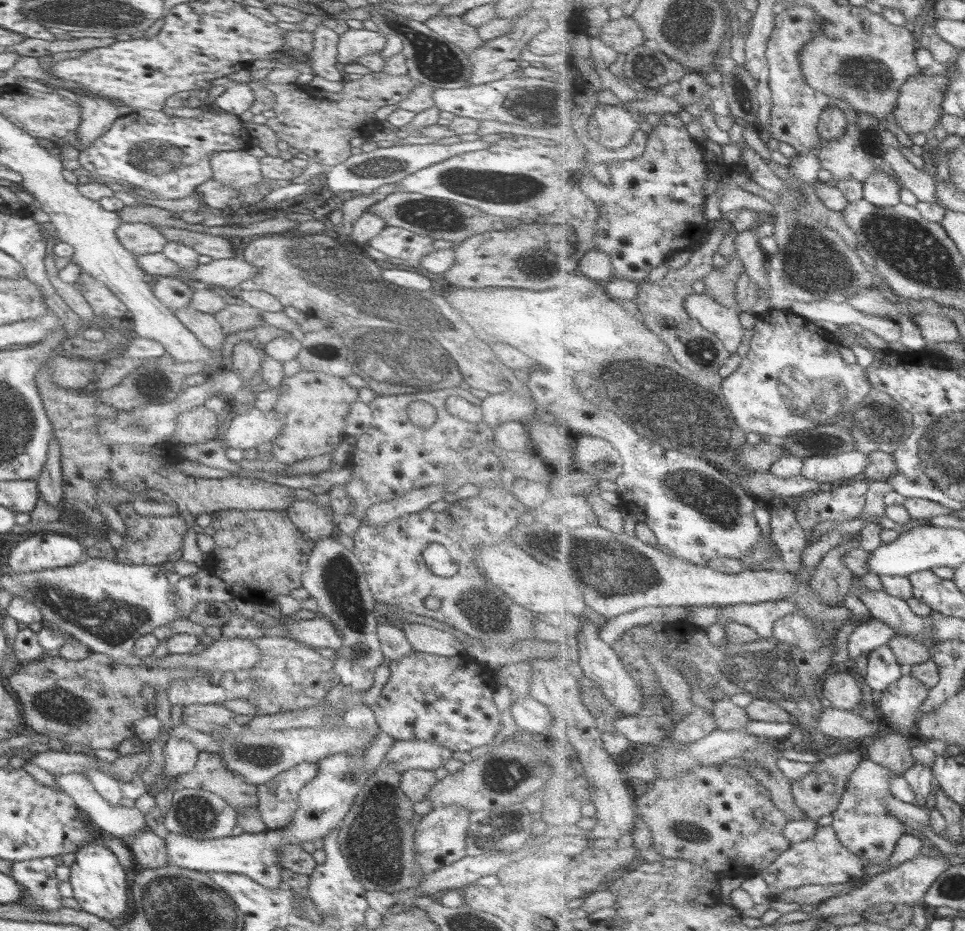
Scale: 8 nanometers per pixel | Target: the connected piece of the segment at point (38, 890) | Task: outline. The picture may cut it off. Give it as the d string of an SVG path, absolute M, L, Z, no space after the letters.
M53 858L13 862L9 876L22 886L24 894L18 900L19 904L46 911L61 907Z

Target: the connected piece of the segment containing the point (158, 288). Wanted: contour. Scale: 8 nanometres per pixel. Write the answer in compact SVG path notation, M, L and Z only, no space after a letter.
M172 276L158 277L151 287L155 298L171 312L187 305L192 297L193 289L181 279Z

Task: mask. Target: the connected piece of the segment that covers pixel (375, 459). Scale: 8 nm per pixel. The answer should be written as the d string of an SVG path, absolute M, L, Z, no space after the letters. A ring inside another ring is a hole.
M462 386L397 396L378 395L368 403L372 414L370 427L357 436L350 462L346 462L353 466L352 475L343 484L350 501L350 514L359 522L372 504L399 498L413 489L437 485L453 493L467 483L479 487L500 482L502 462L489 448L494 440L493 430L480 419L477 423L469 423L451 415L445 406L445 399L451 395L479 403ZM413 400L423 400L435 408L435 422L429 428L413 426L409 422L405 408ZM449 470L455 470L453 476L447 476L445 472Z

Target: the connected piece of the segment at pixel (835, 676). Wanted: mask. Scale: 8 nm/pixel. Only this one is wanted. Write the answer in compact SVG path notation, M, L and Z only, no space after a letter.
M839 667L822 681L822 696L838 709L853 710L863 698L859 686L844 667Z

